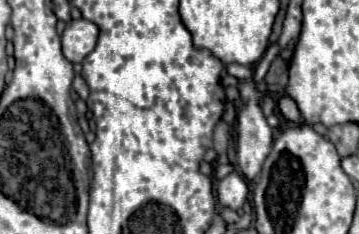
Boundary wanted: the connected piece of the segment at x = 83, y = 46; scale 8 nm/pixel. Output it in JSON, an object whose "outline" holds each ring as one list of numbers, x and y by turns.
{"outline":[[87,19,69,21,61,35,61,51,63,57,71,63,81,63,85,55,89,55,97,43,99,29]]}

